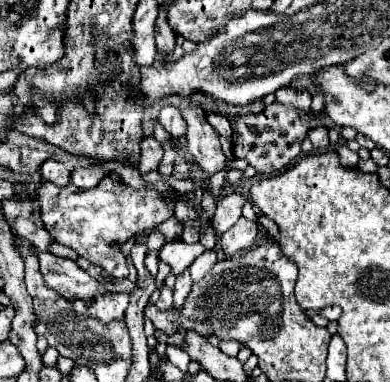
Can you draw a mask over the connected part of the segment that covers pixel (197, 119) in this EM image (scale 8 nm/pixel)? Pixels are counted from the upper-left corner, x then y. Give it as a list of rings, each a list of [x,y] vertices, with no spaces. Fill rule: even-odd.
[[[196,107],[182,111],[182,117],[188,125],[186,141],[188,141],[188,151],[192,155],[192,161],[204,171],[206,177],[224,169],[245,170],[248,167],[245,159],[234,159],[228,163],[226,157],[222,155],[220,137],[214,128],[206,123],[204,115],[206,113]]]

